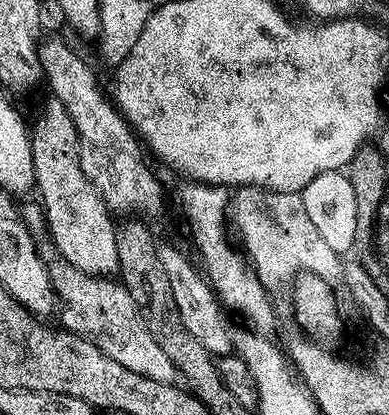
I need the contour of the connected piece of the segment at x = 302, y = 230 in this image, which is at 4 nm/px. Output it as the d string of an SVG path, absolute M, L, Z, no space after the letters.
M243 185L231 197L231 221L241 232L244 256L266 290L292 279L296 273L317 279L340 278L342 258L319 236L311 224L300 193L284 193L260 185Z

